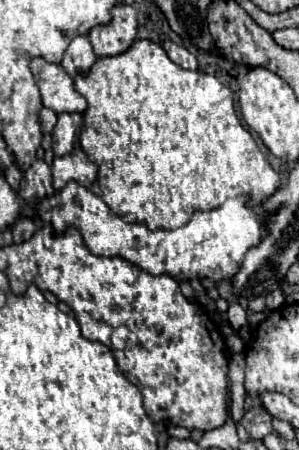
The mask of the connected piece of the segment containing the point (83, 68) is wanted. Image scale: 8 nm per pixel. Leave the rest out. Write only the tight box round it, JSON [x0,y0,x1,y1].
[62,36,96,76]

